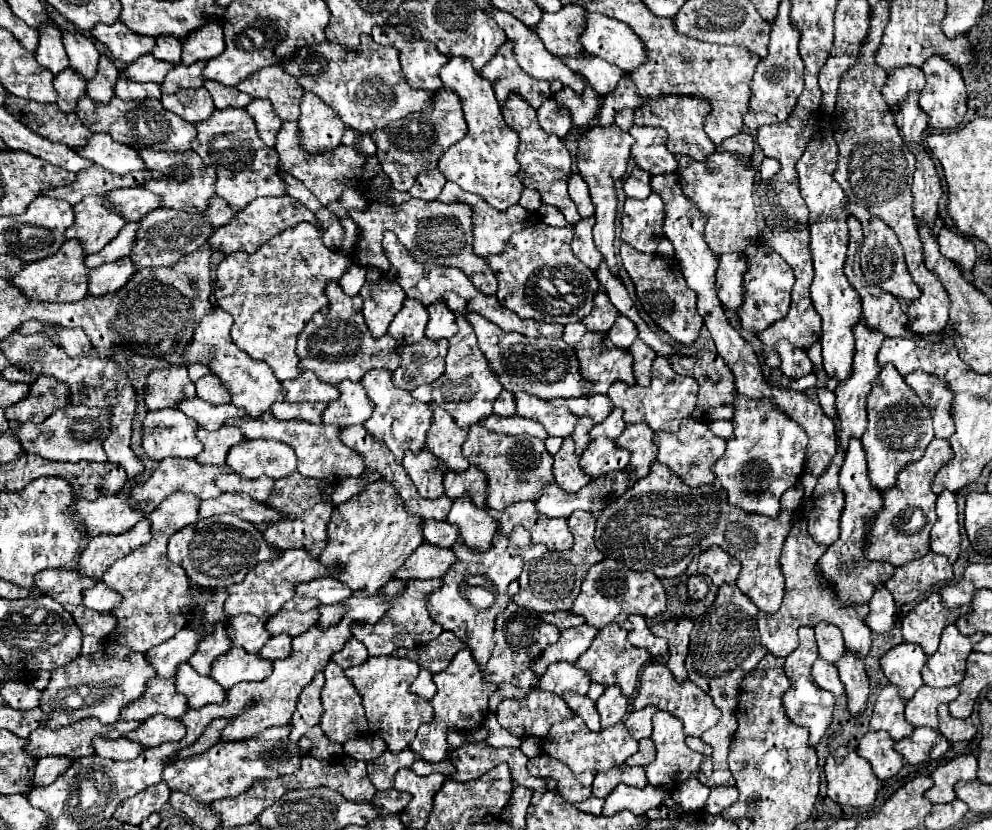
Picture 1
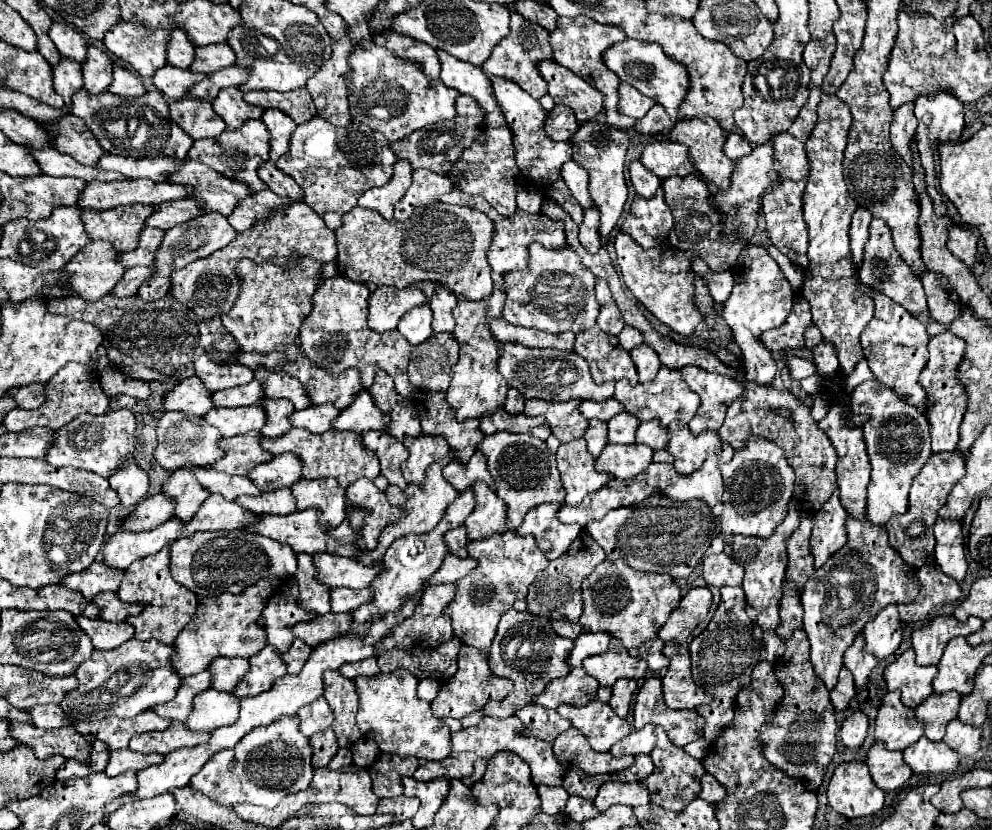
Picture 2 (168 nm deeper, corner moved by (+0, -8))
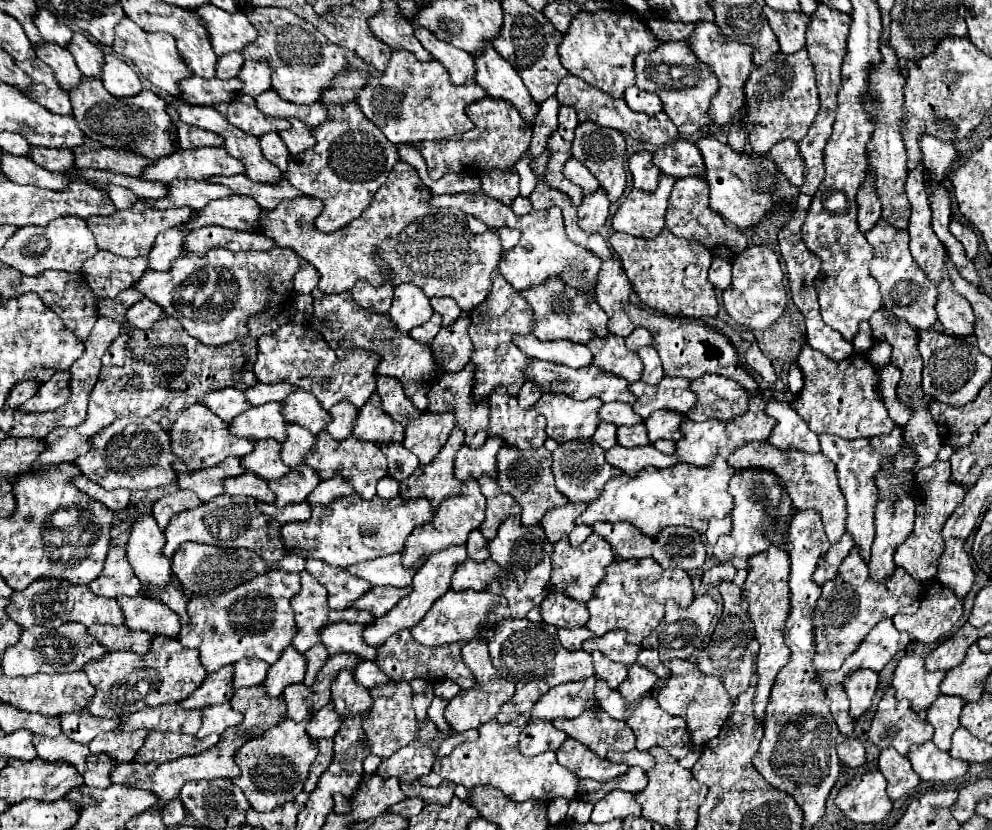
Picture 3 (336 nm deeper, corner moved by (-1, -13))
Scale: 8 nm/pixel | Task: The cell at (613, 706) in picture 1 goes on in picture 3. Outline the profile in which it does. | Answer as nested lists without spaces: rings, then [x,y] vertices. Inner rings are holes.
[[[633,663],[629,667],[627,679],[619,685],[619,693],[623,693],[627,703],[635,703],[637,699],[641,699],[643,695],[647,695],[651,691],[655,681],[657,681],[657,675],[653,671],[645,669],[639,663]]]

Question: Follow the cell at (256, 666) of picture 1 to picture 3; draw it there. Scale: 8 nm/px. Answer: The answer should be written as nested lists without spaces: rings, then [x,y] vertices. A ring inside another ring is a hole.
[[[289,645],[283,651],[283,655],[279,657],[279,661],[269,667],[269,673],[265,679],[267,693],[271,693],[271,697],[275,697],[275,693],[283,693],[283,689],[287,685],[303,683],[305,671],[307,671],[305,655],[299,653],[293,645]]]

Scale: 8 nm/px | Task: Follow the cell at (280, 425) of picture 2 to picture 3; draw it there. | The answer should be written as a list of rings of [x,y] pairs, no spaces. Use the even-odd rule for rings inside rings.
[[[287,425],[287,441],[283,443],[283,463],[291,469],[305,465],[305,459],[315,449],[315,437],[309,429]]]

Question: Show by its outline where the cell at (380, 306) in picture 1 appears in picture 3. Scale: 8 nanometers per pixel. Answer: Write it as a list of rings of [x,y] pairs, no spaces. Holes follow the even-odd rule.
[[[399,285],[395,287],[393,305],[389,309],[391,321],[403,331],[411,331],[415,325],[421,325],[433,315],[429,299],[423,297],[423,291],[417,285]]]

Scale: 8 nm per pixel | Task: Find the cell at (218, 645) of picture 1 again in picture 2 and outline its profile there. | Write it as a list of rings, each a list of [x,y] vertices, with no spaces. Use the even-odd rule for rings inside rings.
[[[220,656],[220,658],[212,660],[212,664],[208,666],[208,672],[212,674],[212,688],[228,692],[246,674],[248,666],[250,664],[248,664],[246,658]]]

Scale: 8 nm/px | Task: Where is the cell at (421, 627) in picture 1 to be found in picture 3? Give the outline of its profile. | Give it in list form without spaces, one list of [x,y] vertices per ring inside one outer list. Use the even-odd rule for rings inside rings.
[[[449,589],[443,597],[439,597],[439,601],[435,601],[435,605],[431,605],[423,621],[419,621],[419,625],[411,629],[411,635],[423,645],[445,645],[445,643],[455,643],[455,641],[467,643],[477,635],[479,627],[487,621],[487,615],[493,613],[499,605],[507,605],[505,597],[501,595],[475,593],[475,591],[459,593],[459,591]]]

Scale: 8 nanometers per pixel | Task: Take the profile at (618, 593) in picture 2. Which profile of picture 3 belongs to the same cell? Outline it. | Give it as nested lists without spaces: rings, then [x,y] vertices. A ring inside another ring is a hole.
[[[655,559],[615,561],[615,565],[607,569],[607,577],[599,583],[599,589],[595,589],[595,597],[587,603],[591,613],[587,629],[591,629],[597,637],[613,629],[627,629],[627,639],[639,645],[663,619],[665,603],[669,599],[681,607],[691,605],[693,585],[689,573],[683,569],[663,569]]]

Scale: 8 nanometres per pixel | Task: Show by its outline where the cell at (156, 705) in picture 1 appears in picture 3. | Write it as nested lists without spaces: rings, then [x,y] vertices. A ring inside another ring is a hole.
[[[227,665],[215,673],[211,673],[203,685],[183,701],[187,707],[209,707],[209,705],[219,705],[225,703],[233,697],[233,667]]]

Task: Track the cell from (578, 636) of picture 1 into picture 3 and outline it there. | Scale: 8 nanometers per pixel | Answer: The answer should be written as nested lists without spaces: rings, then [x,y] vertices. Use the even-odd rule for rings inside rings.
[[[615,629],[603,637],[595,637],[591,641],[583,643],[585,651],[601,651],[607,655],[611,661],[619,661],[625,665],[633,665],[637,659],[637,653],[641,651],[641,645],[633,645],[627,641],[627,631],[625,629]]]

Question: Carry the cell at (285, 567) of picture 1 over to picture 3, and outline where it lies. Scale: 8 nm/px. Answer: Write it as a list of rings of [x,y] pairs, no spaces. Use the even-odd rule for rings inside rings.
[[[393,553],[393,555],[387,555],[387,557],[377,557],[375,561],[351,565],[351,569],[347,569],[347,571],[355,573],[355,577],[371,581],[371,585],[407,587],[407,585],[411,585],[413,575],[417,573],[417,569],[421,569],[423,563],[425,561],[421,559],[413,567],[405,567],[401,563],[401,553]]]

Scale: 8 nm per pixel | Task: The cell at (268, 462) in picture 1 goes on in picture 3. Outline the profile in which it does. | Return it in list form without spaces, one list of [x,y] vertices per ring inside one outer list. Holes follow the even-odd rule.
[[[303,465],[303,469],[291,469],[291,473],[287,473],[287,477],[281,477],[279,481],[269,481],[271,489],[277,495],[277,501],[275,501],[277,507],[287,507],[293,503],[307,501],[309,493],[319,483],[321,483],[321,477],[309,465]]]

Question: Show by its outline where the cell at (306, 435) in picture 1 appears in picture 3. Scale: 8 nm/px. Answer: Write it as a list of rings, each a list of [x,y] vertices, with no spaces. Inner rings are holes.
[[[323,431],[317,437],[315,453],[311,453],[311,457],[307,459],[307,465],[313,467],[321,479],[343,475],[347,483],[355,487],[355,491],[365,499],[371,499],[375,495],[377,481],[387,475],[387,459],[377,445],[367,445],[365,441],[359,441],[355,437],[347,437],[347,441],[335,441],[327,431]]]

